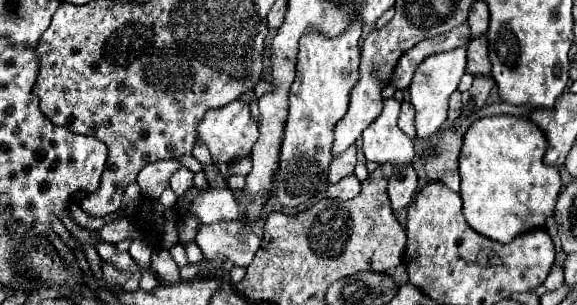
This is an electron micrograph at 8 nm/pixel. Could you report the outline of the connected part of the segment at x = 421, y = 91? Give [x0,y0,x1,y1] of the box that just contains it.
[408,47,466,139]

